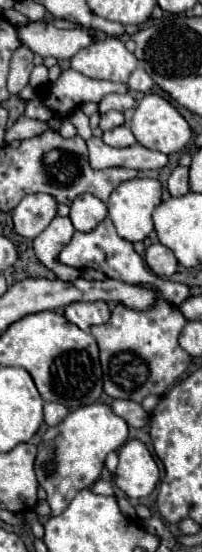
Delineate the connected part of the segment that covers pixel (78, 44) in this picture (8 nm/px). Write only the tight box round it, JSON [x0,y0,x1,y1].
[17,21,93,59]

